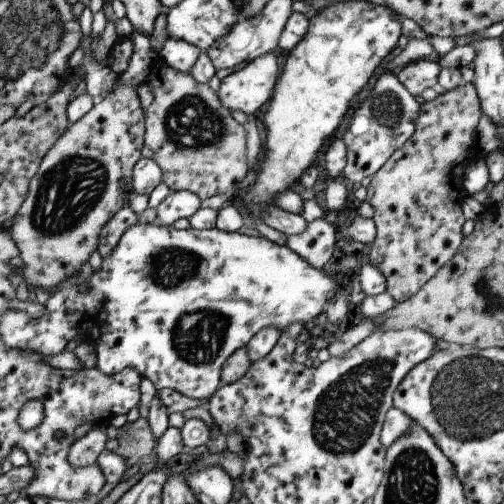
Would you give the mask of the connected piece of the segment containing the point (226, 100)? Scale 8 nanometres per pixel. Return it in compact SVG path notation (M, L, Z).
M275 52L263 53L240 70L220 78L215 94L230 111L239 110L253 116L255 110L260 110L270 100L279 72Z

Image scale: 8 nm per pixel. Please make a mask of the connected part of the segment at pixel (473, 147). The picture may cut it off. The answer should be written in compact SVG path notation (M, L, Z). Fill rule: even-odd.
M462 83L432 100L420 104L411 138L406 140L383 166L374 172L366 187L367 201L373 208L372 219L377 228L364 261L374 266L386 282L386 291L396 303L413 296L445 263L451 260L461 244L464 221L460 204L467 196L462 185L462 174L470 162L484 159L479 152L475 126L480 106L472 83Z

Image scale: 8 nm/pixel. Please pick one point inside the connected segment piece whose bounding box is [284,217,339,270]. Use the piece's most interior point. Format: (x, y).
(316, 242)

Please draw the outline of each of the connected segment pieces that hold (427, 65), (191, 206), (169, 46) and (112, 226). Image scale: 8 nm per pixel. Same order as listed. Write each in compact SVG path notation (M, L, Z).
M435 58L419 59L404 64L396 70L400 83L413 95L421 94L427 87L437 88L440 66Z
M174 191L155 208L156 218L161 225L171 225L175 220L189 218L199 209L200 200L189 191Z
M167 37L157 52L157 58L173 70L188 73L200 52L184 40Z
M126 202L122 207L100 228L97 254L104 259L111 254L117 241L121 238L123 232L130 226L137 223L136 214L128 207Z

